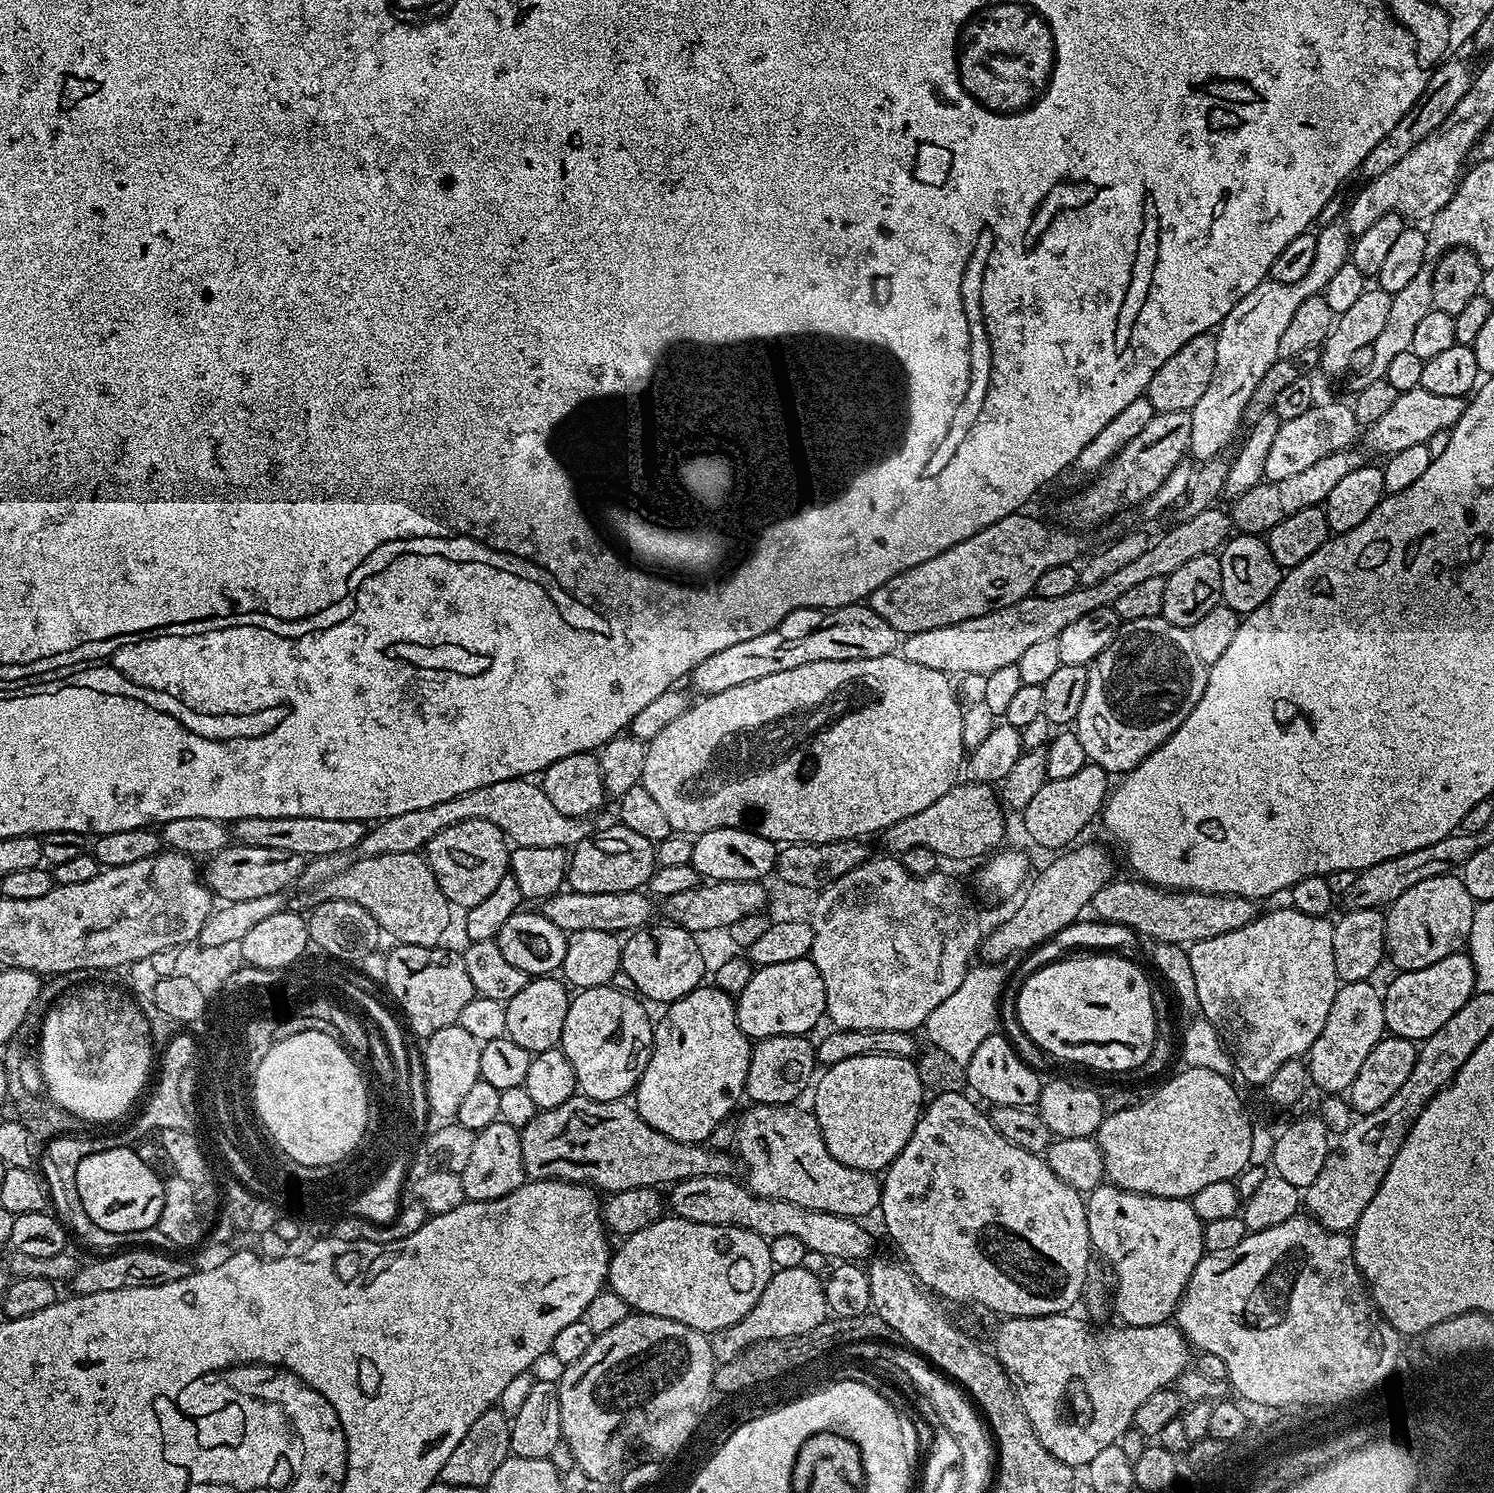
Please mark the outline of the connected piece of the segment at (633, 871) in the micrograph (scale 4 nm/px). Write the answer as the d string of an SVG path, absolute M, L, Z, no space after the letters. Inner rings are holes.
M613 822L609 828L593 831L582 842L578 842L568 857L568 874L566 884L571 891L578 894L614 894L615 892L635 892L643 889L651 876L656 873L656 844L642 834L634 834L625 824Z

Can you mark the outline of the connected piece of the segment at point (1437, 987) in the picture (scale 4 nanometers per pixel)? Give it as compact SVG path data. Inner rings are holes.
M1463 951L1452 952L1442 962L1434 962L1432 966L1422 966L1412 972L1401 971L1390 988L1386 990L1383 1000L1385 1008L1385 1029L1393 1036L1401 1036L1413 1042L1423 1042L1430 1038L1476 992L1476 975L1471 956Z

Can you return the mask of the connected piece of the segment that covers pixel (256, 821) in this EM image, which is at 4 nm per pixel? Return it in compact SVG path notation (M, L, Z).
M242 818L231 825L230 836L246 846L290 850L290 854L315 858L351 853L362 842L365 831L365 821L350 818Z

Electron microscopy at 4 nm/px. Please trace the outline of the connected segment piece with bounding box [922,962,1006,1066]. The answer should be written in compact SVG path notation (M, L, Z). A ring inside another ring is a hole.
M980 962L969 967L966 978L962 978L962 986L930 1014L930 1018L922 1025L923 1031L928 1031L927 1043L933 1048L950 1054L954 1062L967 1065L974 1058L974 1050L992 1036L998 1028L1000 1014L1000 995L1004 993L1006 972L1000 964Z

